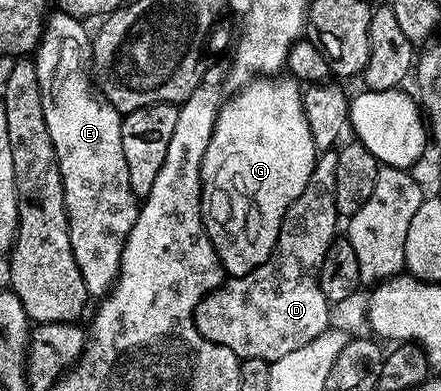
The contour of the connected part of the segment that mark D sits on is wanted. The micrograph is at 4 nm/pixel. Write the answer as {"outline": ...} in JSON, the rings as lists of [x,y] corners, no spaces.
{"outline":[[[323,151],[315,158],[314,172],[308,177],[308,185],[304,185],[304,193],[292,201],[284,221],[280,225],[278,244],[274,246],[274,254],[264,265],[260,265],[252,273],[227,278],[222,286],[206,295],[198,302],[194,311],[196,329],[208,341],[220,345],[224,349],[232,349],[239,360],[254,358],[269,363],[281,359],[296,349],[308,345],[308,341],[316,341],[320,333],[330,326],[331,304],[326,302],[324,293],[320,293],[320,265],[324,265],[324,253],[334,244],[339,234],[340,216],[334,204],[336,189],[336,161],[338,151]]]}

